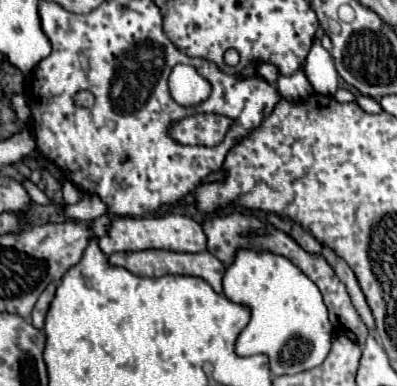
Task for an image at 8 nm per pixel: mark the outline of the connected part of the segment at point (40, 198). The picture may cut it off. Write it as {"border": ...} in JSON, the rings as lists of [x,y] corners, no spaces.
{"border":[[[26,178],[26,180],[24,180],[24,188],[26,188],[26,190],[28,190],[28,194],[30,194],[30,198],[37,204],[40,205],[49,205],[52,204],[53,201],[50,200],[45,194],[44,192],[42,192],[36,184],[32,184],[32,180],[28,180],[28,178]]]}

